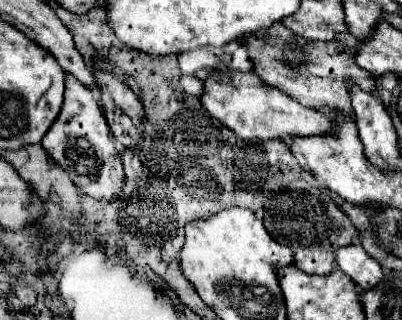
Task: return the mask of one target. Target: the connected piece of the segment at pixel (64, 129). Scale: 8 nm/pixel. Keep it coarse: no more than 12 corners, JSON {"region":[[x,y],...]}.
{"region":[[73,76],[41,140],[81,192],[113,202],[125,172],[99,100]]}

